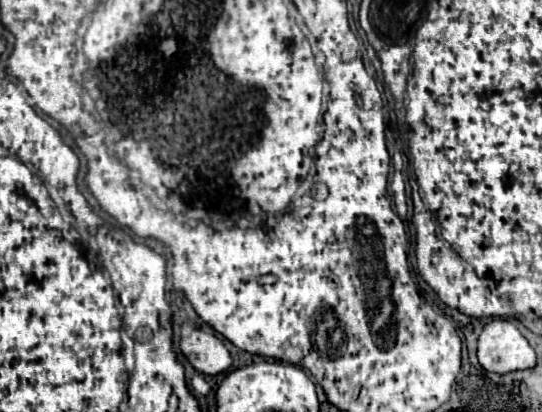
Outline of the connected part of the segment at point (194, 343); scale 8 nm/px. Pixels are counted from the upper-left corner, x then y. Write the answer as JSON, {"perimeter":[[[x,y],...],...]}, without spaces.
{"perimeter":[[[193,330],[191,336],[181,338],[179,348],[183,356],[189,360],[189,364],[201,374],[215,376],[231,366],[231,356],[215,334]]]}

